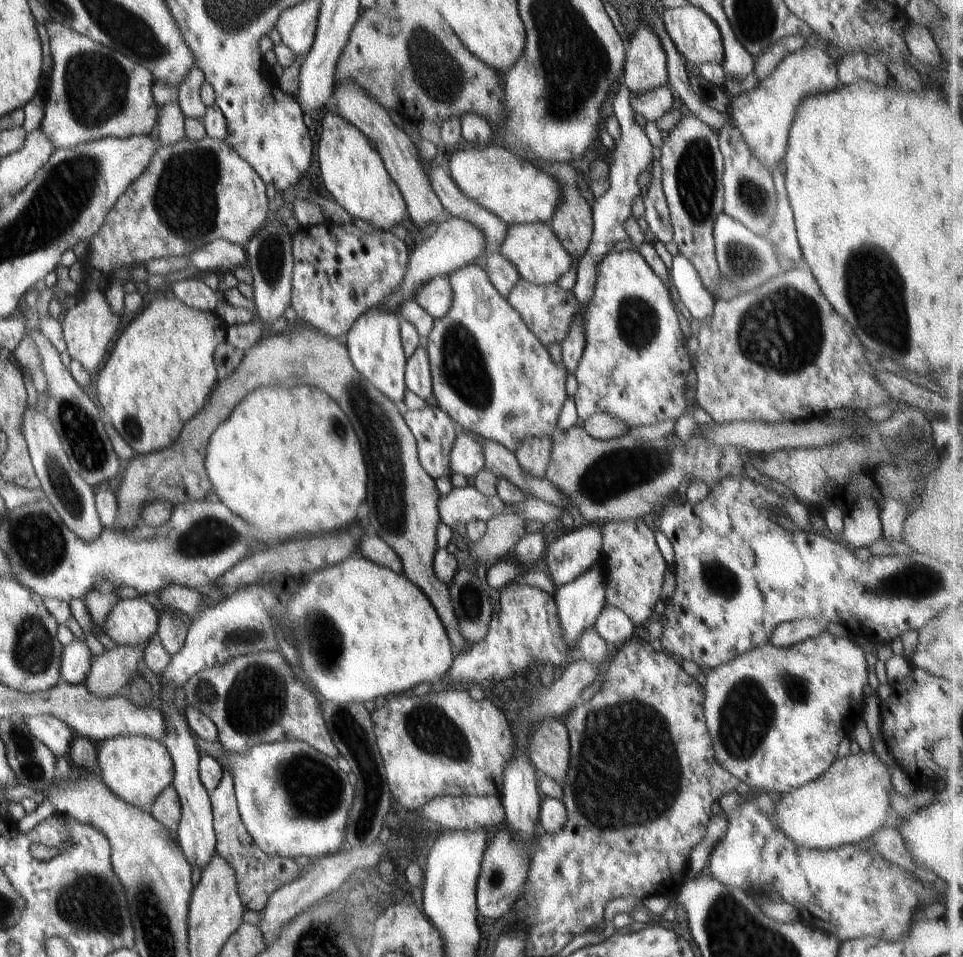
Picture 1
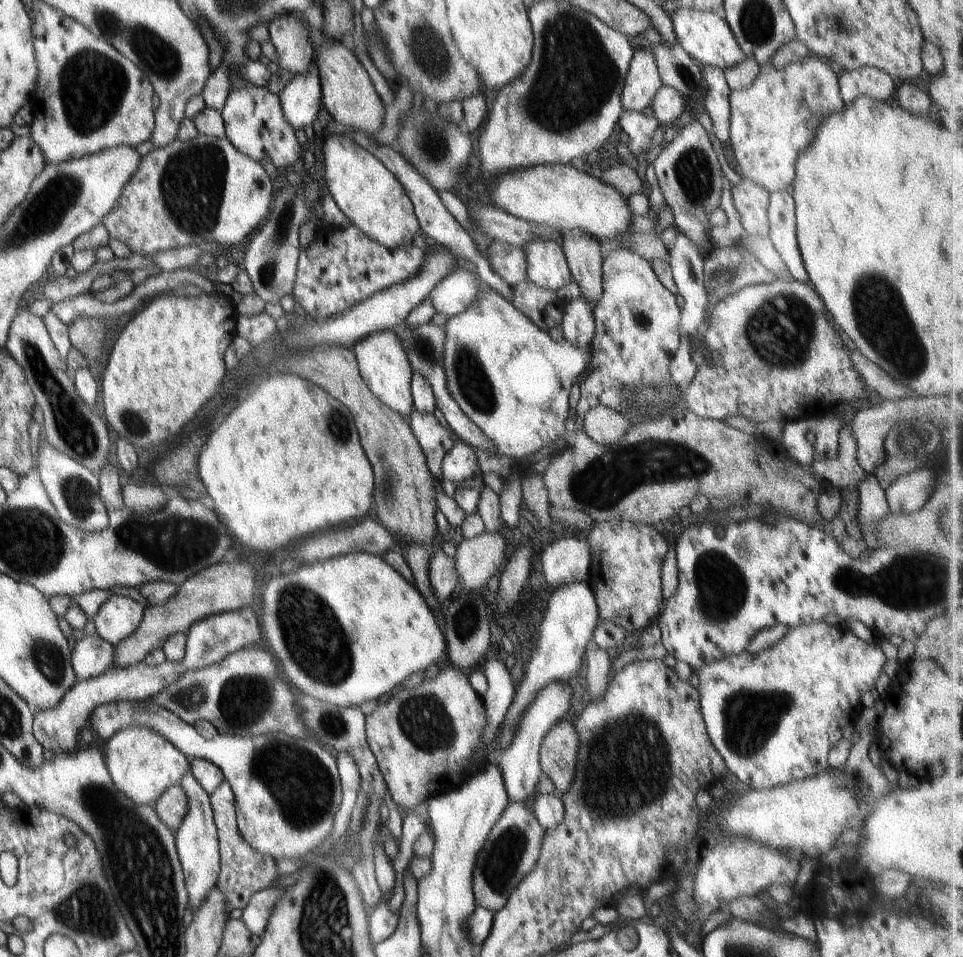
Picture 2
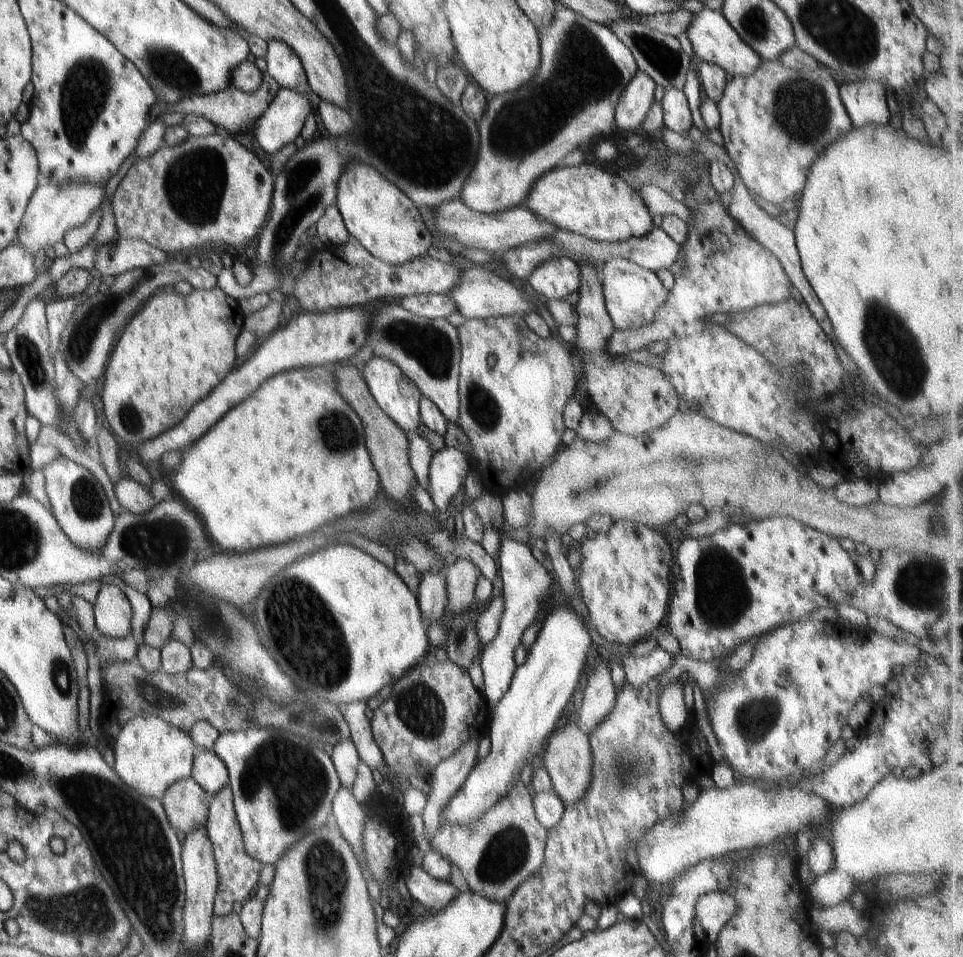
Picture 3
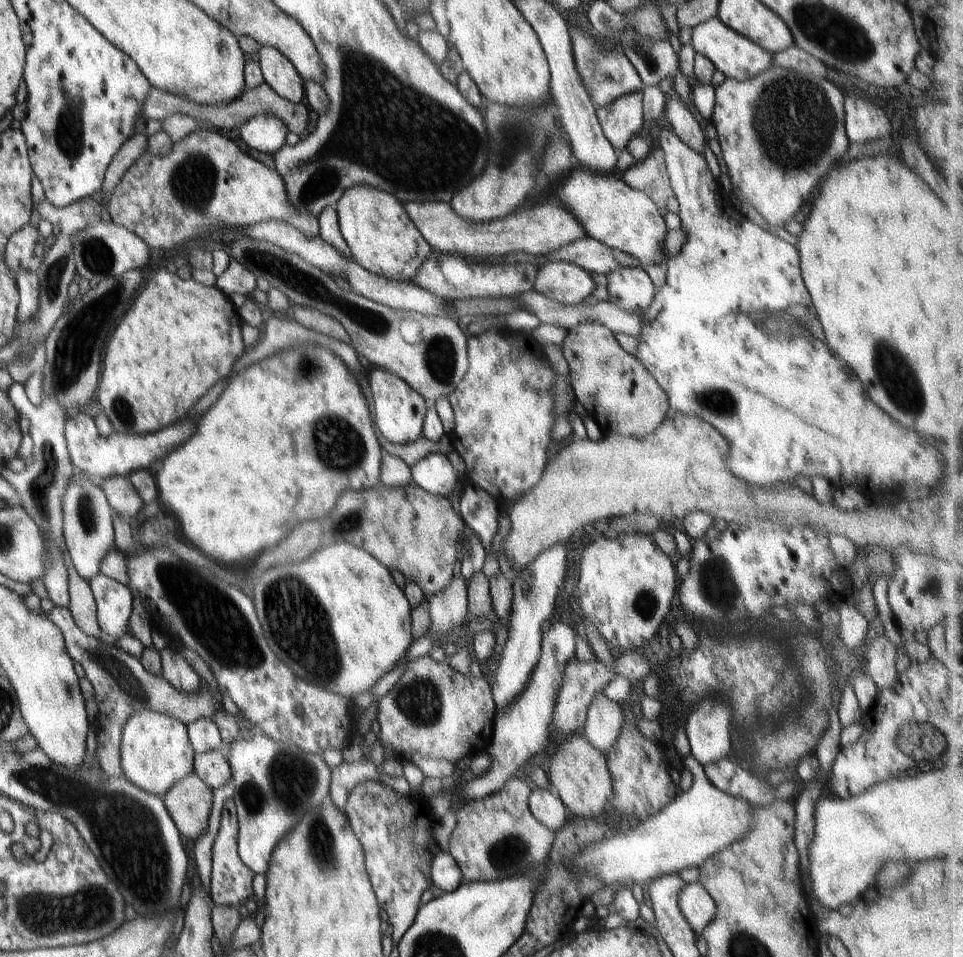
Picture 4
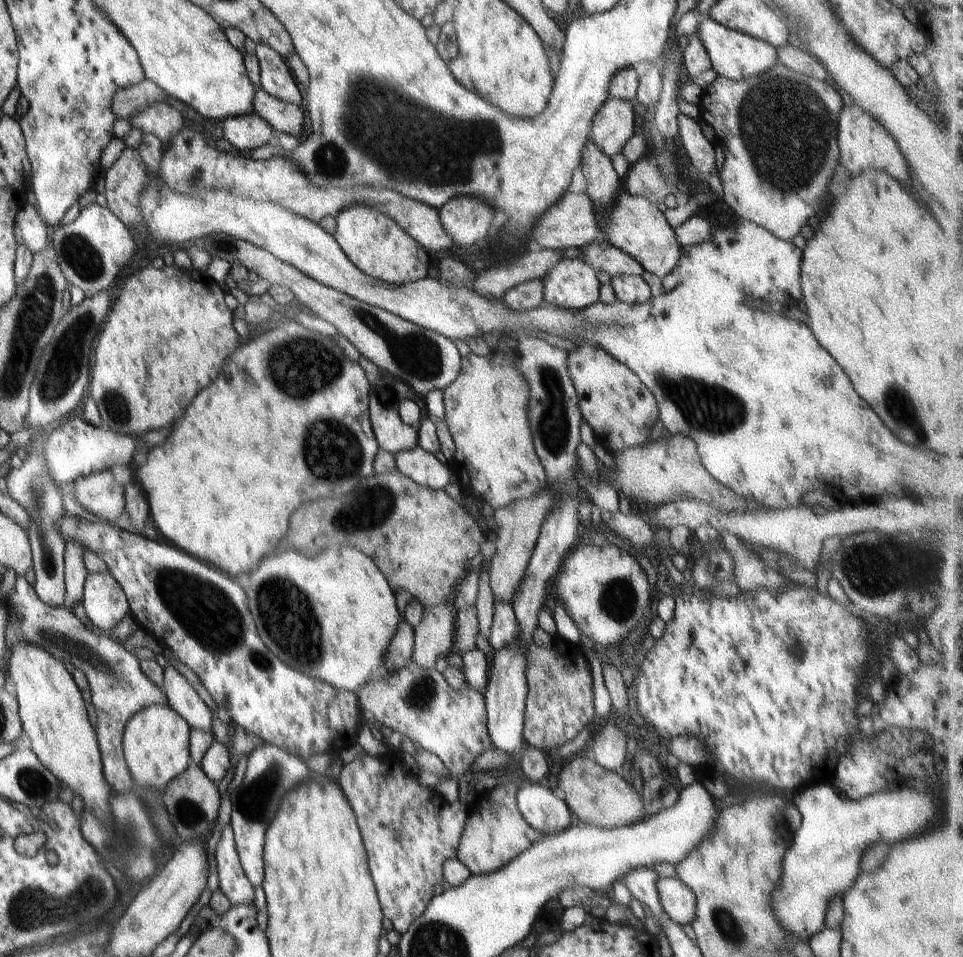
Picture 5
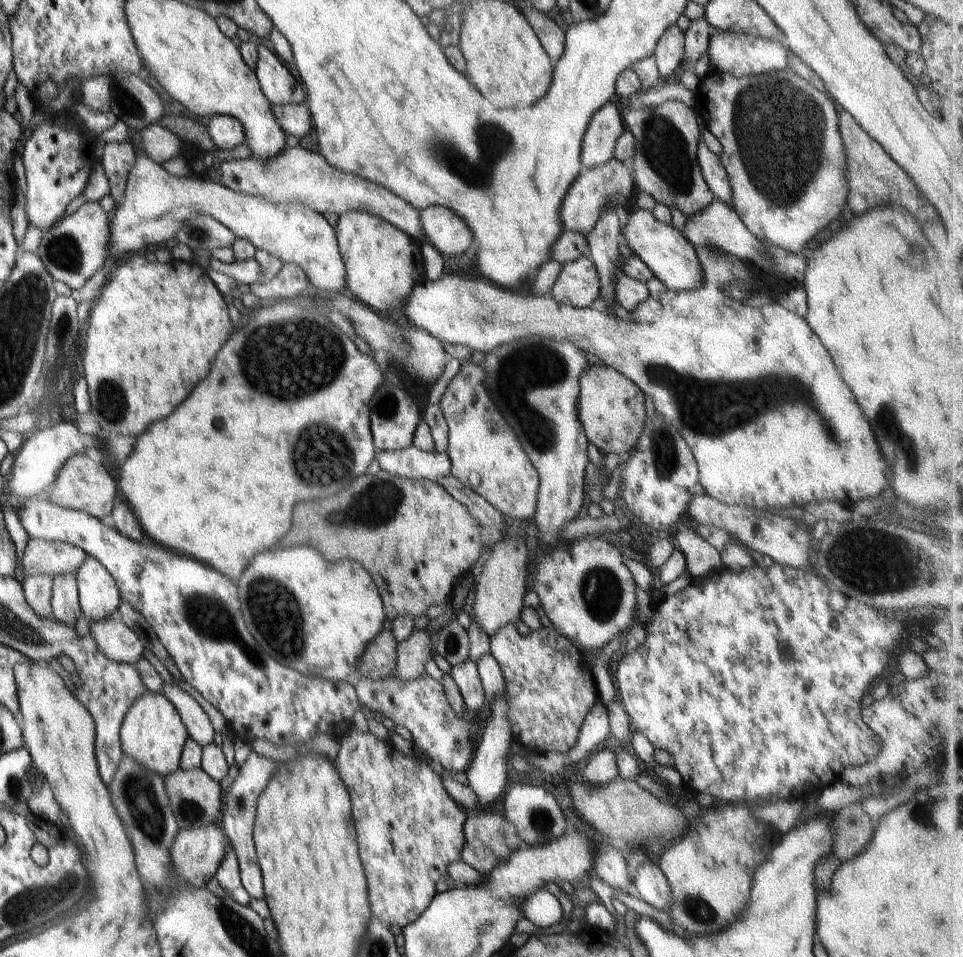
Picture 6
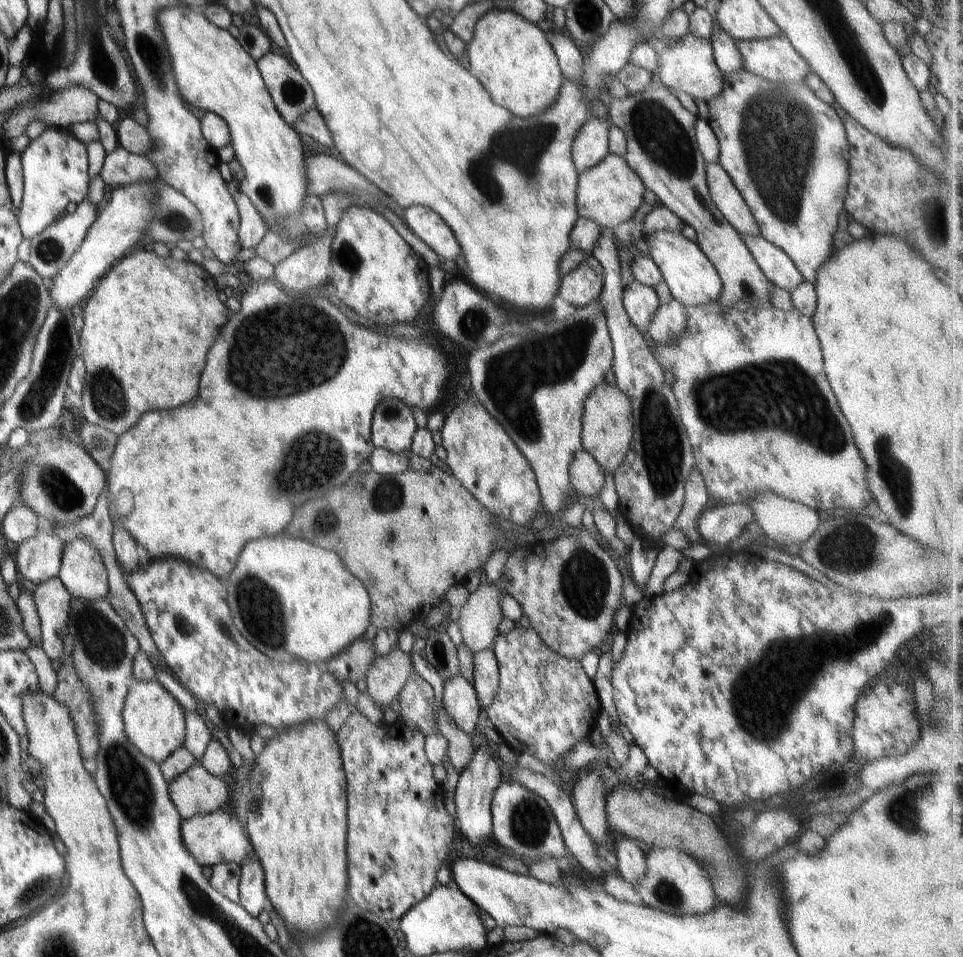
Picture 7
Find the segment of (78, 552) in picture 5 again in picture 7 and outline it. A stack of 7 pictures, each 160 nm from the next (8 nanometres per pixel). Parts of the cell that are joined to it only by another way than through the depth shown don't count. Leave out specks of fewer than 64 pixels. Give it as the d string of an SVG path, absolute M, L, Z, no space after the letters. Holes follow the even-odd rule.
M60 577L37 585L32 593L41 618L41 646L48 658L57 663L64 645L62 639L68 632L69 610L73 596Z

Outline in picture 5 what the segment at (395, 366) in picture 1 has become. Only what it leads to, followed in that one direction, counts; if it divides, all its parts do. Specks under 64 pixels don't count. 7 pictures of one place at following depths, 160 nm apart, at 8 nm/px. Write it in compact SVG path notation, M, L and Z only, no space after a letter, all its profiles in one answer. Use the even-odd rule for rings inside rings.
M383 373L376 384L372 384L369 390L369 419L371 422L371 427L376 437L377 443L380 448L392 452L392 454L399 453L400 451L405 451L418 446L418 430L404 424L400 420L400 415L398 414L398 407L402 400L414 401L421 410L421 418L430 417L425 399L419 395L410 385L407 385L403 380L397 379L390 374Z

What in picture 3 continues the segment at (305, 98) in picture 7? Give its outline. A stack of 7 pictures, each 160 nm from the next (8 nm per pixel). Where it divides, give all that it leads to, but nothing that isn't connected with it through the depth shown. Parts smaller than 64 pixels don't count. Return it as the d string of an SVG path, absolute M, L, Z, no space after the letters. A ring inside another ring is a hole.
M268 40L266 51L267 71L281 88L286 87L290 90L297 90L306 93L310 90L303 64L300 57L284 41Z

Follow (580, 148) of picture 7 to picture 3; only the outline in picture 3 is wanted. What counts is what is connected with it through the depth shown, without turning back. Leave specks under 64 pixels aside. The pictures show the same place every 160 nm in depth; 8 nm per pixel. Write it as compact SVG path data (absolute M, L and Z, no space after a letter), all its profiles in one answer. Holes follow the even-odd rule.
M638 70L634 73L615 108L615 126L619 134L640 132L641 124L655 102L656 86L654 80L645 72Z

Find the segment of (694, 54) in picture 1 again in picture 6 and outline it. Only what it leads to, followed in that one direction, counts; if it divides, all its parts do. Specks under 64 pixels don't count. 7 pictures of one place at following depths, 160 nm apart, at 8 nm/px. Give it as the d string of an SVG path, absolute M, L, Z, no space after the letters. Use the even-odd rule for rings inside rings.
M710 24L709 33L707 52L710 64L713 67L711 70L720 71L727 75L730 74L736 78L790 70L788 66L790 50L782 43L753 37L752 35L739 35L718 30Z

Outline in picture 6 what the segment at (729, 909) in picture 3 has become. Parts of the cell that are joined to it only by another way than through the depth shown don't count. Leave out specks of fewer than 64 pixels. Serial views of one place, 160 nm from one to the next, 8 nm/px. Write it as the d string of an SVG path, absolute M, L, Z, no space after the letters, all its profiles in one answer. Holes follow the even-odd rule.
M646 863L638 868L638 873L632 874L632 882L644 902L650 906L668 912L672 893L666 875L654 863Z

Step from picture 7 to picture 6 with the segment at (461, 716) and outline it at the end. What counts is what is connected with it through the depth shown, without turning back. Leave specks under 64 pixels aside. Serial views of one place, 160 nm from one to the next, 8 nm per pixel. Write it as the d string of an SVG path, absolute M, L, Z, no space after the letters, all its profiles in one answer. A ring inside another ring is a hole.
M468 658L462 664L453 666L450 674L463 696L466 710L480 713L485 706L485 694L477 664Z

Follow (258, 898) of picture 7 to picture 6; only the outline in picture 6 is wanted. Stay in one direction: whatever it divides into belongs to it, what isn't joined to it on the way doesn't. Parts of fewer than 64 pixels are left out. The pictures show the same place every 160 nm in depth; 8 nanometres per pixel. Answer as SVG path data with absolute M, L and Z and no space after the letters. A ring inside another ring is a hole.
M252 751L245 764L241 766L236 781L224 797L222 811L220 812L220 824L227 839L230 841L231 848L237 856L239 864L239 875L242 886L249 892L252 898L264 898L263 876L260 865L258 864L253 830L255 816L257 815L257 800L264 792L272 775L277 771L278 761L264 757Z

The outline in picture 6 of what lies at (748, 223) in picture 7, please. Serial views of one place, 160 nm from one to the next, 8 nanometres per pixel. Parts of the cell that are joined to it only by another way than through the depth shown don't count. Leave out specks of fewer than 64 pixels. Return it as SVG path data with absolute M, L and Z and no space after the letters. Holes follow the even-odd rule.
M702 139L698 143L697 159L702 176L712 194L716 198L723 200L728 206L731 206L733 210L729 176L721 165L721 158L710 152L710 149Z

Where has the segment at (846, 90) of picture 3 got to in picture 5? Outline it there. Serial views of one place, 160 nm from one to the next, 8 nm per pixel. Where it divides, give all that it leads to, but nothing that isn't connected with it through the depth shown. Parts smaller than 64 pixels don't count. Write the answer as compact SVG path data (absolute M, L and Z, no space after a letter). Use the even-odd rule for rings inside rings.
M856 103L843 105L837 123L840 160L848 169L846 174L853 177L868 169L882 170L896 178L902 186L908 186L909 166L905 158L891 134L872 115L863 111Z

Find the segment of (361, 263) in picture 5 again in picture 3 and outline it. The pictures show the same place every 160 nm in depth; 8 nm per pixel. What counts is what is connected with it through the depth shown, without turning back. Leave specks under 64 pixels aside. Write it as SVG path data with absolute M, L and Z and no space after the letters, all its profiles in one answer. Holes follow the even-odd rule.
M350 161L345 164L337 180L336 205L348 232L370 254L389 265L426 256L428 247L436 244L412 200L366 163Z

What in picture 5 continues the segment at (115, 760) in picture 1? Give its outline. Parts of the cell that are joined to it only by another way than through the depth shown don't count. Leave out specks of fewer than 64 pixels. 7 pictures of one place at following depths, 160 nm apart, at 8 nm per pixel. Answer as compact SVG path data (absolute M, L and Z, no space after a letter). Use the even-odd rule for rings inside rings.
M164 705L146 707L128 720L123 732L123 755L137 788L154 789L157 800L161 800L167 785L192 764L190 731L186 720L174 709Z

